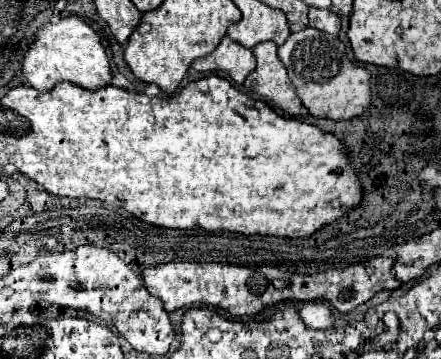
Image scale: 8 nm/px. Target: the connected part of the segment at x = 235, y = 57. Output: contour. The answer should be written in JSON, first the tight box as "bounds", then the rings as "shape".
{"bounds":[193,36,255,84],"shape":[[[225,36],[219,42],[219,46],[213,50],[213,54],[207,54],[205,58],[197,58],[193,62],[193,68],[197,72],[219,72],[235,80],[237,84],[243,84],[249,70],[255,68],[255,56],[249,48]]]}

